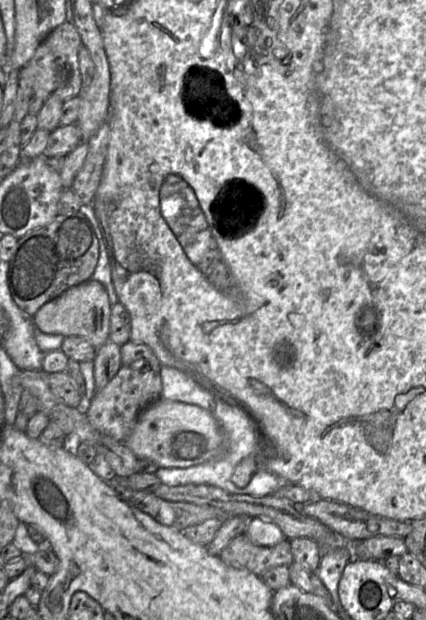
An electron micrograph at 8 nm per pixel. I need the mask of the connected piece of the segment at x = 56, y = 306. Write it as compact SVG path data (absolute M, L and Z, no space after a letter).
M90 279L44 304L34 314L32 322L36 329L45 334L82 337L97 350L109 339L110 310L111 305L105 287L100 282Z

